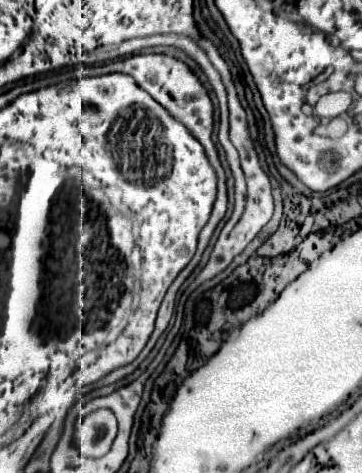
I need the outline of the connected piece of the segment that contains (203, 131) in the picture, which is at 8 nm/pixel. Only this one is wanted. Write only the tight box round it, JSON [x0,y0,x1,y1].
[77,54,227,396]

